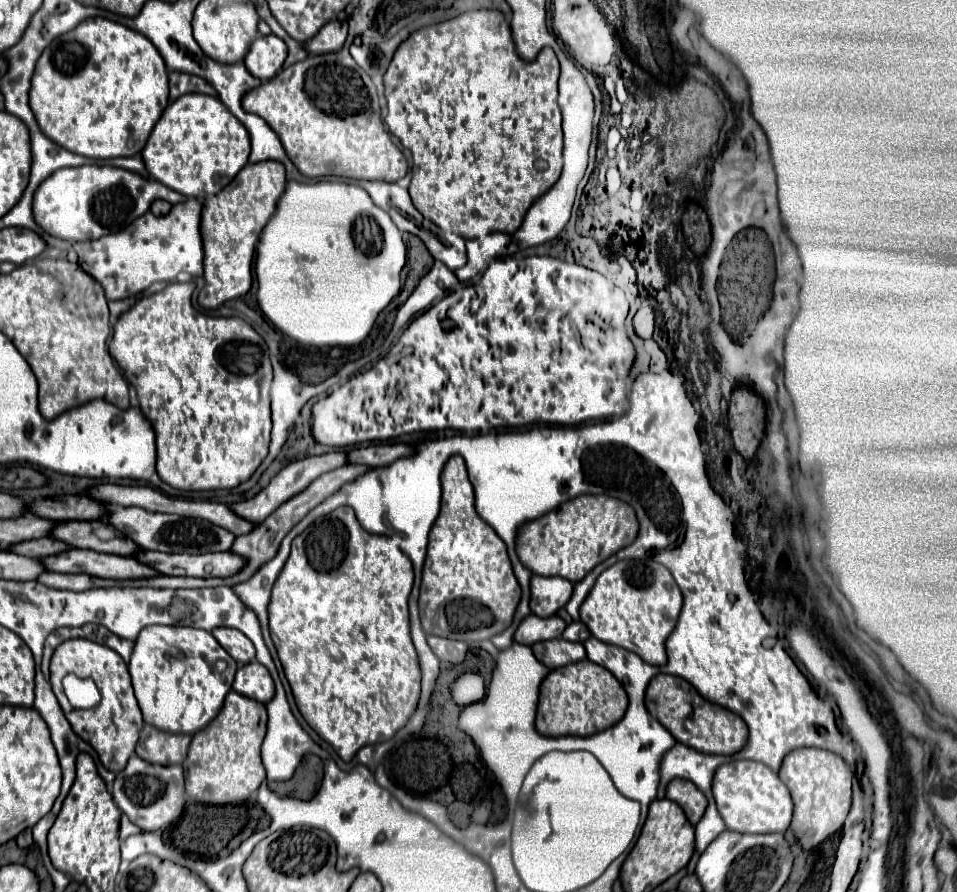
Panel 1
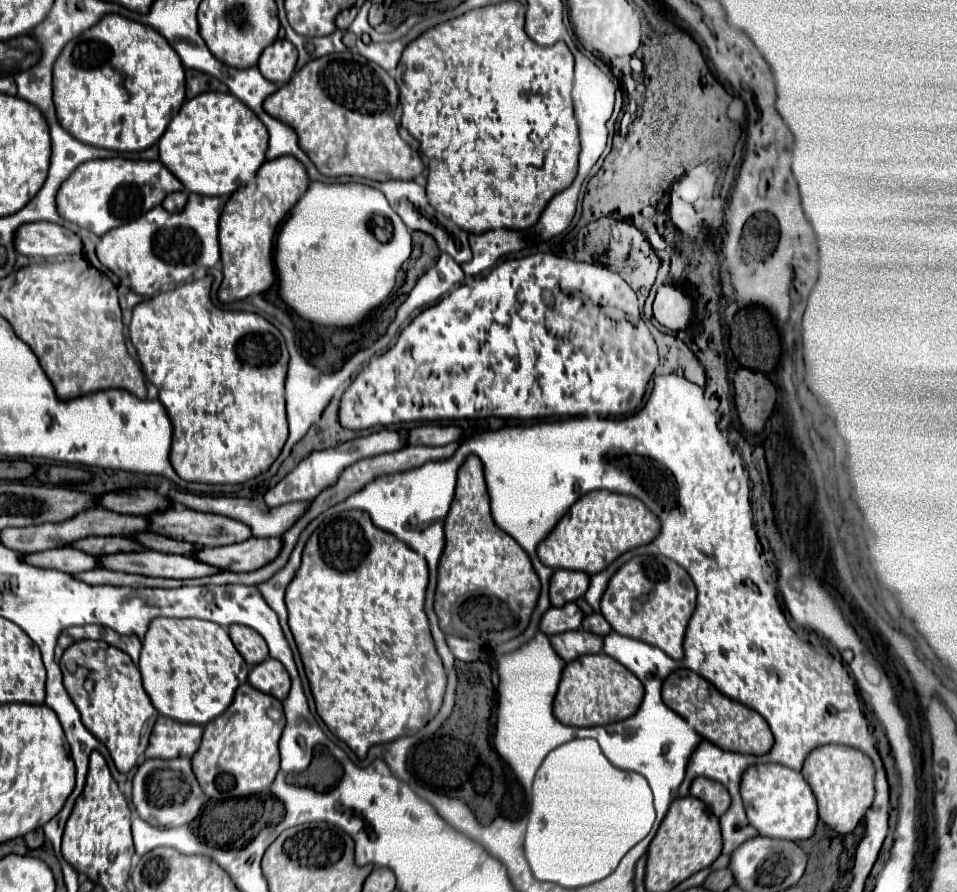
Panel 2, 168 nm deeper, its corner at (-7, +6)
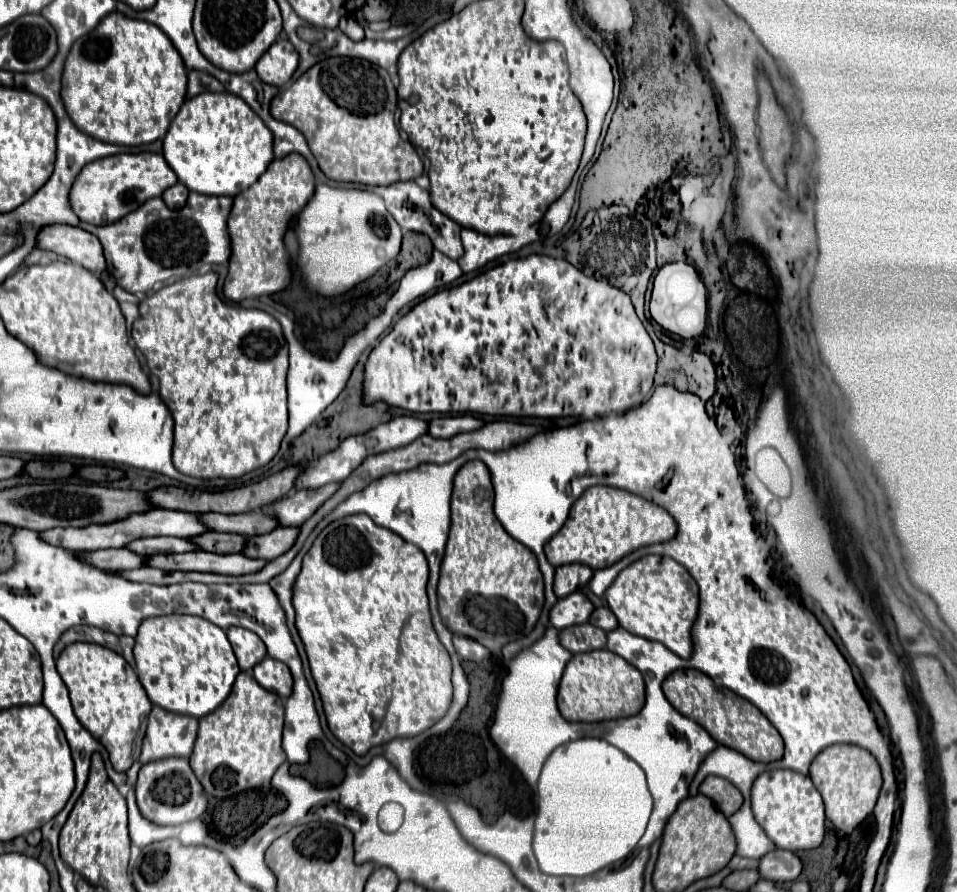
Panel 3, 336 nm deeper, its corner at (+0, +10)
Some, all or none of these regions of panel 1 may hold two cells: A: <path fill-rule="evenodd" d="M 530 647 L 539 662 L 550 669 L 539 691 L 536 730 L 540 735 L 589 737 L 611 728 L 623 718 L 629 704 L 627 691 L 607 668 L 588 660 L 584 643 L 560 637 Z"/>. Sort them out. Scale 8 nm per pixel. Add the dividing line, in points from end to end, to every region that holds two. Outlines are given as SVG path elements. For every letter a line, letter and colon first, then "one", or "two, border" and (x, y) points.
A: two, border (587, 659), (568, 663), (550, 669)

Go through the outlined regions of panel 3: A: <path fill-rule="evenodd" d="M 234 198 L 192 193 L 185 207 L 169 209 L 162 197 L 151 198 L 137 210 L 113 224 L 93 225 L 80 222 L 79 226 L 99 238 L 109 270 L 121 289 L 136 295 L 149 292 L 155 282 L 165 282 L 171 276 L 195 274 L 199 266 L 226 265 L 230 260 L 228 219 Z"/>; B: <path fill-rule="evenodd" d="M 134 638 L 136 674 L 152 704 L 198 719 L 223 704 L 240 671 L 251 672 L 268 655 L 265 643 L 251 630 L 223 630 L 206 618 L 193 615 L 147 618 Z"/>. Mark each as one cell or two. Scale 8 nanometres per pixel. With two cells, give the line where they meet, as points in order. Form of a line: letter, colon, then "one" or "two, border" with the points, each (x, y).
A: one
B: two, border (226, 630), (226, 638), (232, 647), (240, 670)

